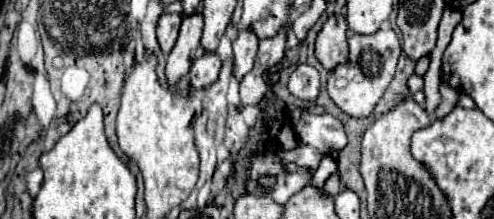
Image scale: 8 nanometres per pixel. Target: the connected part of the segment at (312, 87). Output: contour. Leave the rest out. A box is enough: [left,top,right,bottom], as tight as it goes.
[289,63,319,103]

